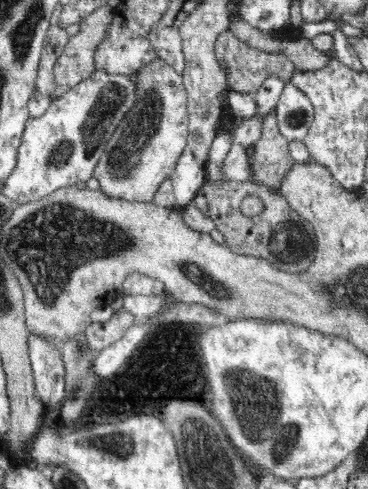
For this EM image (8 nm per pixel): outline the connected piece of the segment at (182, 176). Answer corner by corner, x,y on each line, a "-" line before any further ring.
188,150
179,157
176,169
171,174
171,182
179,211
191,204
205,184
205,170
198,165
196,157

